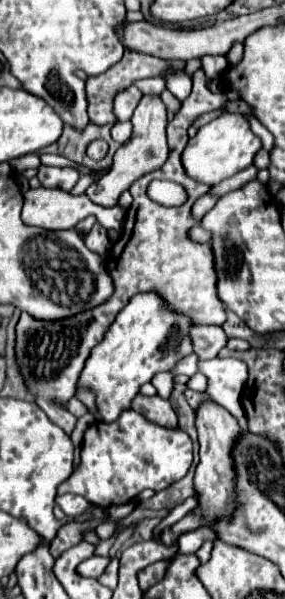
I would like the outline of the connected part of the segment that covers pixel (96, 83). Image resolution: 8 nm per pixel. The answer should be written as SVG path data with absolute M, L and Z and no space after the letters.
M125 51L119 63L115 63L115 67L107 69L103 75L91 75L85 81L85 93L87 93L87 101L89 101L89 119L91 123L97 125L105 125L105 123L115 123L115 115L113 115L113 97L119 89L129 87L135 79L145 79L145 77L157 77L163 75L163 71L167 69L167 65L175 65L175 67L185 67L185 61L163 61L151 55L141 55L141 53L131 53Z

